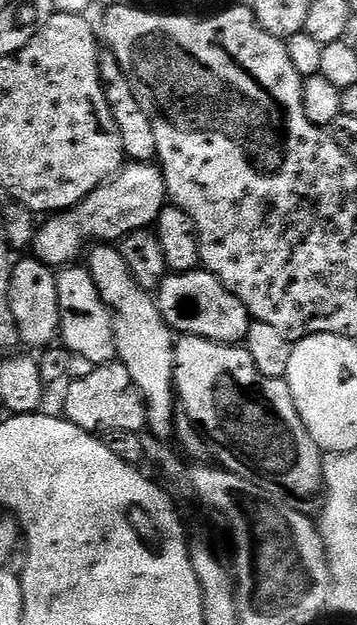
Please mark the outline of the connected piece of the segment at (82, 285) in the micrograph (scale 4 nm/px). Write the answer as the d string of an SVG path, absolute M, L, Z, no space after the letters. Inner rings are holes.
M82 265L63 267L57 272L58 300L60 301L60 325L58 334L61 346L70 350L71 355L79 355L96 365L113 363L118 358L114 340L114 316L104 305L96 281L92 281L89 271Z

